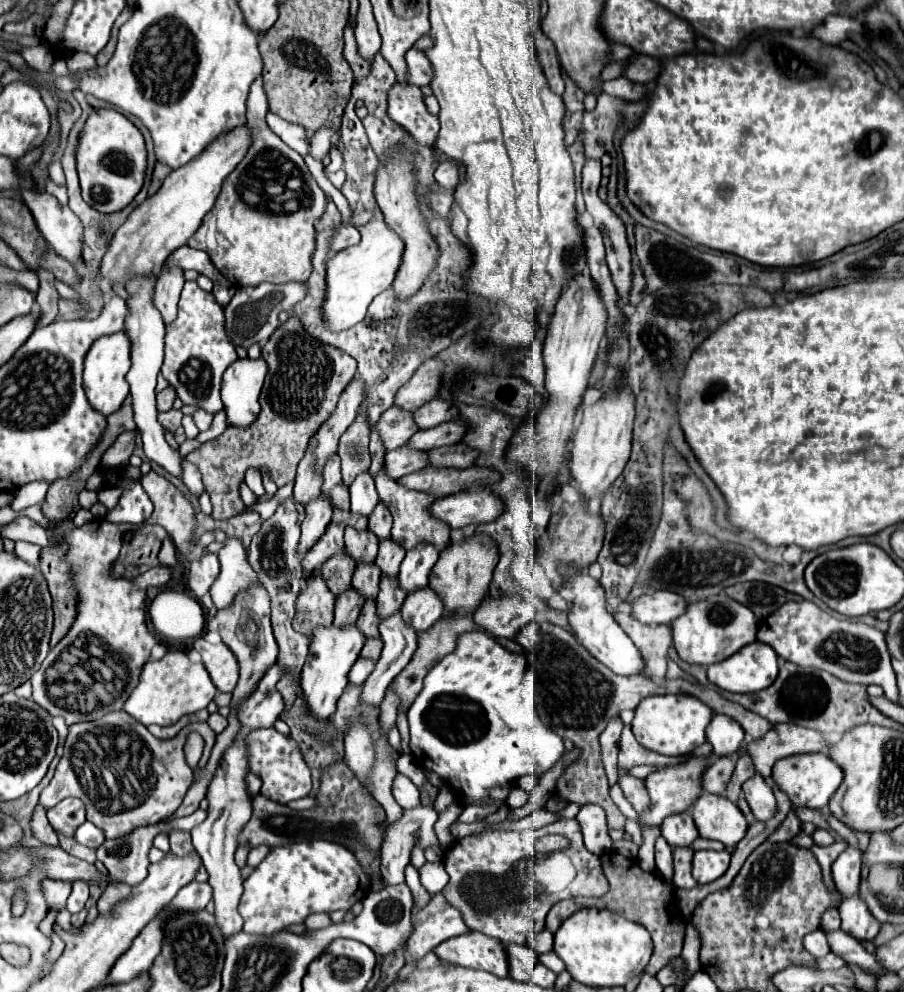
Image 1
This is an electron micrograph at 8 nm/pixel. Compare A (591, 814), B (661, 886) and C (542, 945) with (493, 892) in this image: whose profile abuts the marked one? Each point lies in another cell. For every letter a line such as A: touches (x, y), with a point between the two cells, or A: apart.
A: touches (583, 839)
B: touches (581, 895)
C: touches (532, 931)

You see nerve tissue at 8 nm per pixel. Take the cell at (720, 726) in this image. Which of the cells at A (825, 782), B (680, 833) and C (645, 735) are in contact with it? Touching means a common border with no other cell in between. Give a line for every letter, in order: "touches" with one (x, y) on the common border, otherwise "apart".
A: apart
B: apart
C: touches (707, 726)

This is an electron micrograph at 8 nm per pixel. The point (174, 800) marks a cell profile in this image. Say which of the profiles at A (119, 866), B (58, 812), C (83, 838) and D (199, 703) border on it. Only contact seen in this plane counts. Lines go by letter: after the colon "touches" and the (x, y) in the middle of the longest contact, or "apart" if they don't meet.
A: touches (129, 833)
B: touches (72, 796)
C: touches (97, 826)
D: touches (135, 718)

